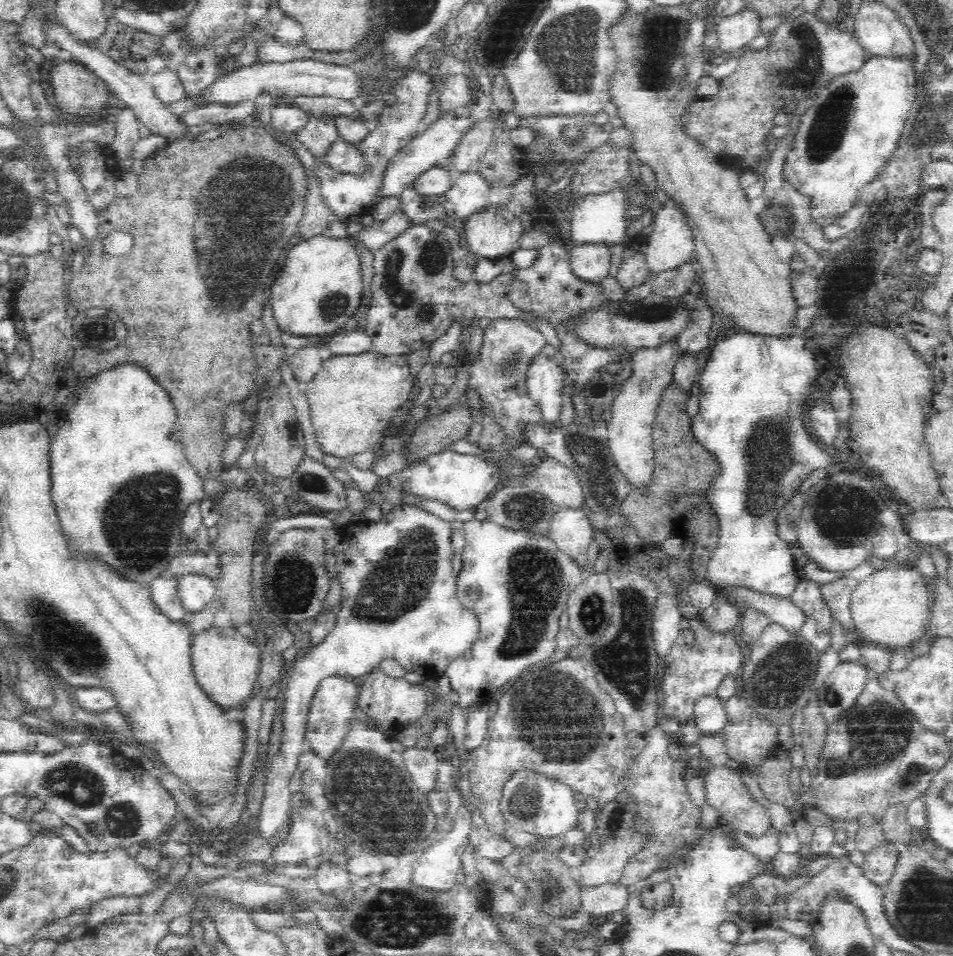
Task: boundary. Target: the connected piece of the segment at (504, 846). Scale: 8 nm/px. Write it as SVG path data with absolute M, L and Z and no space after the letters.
M477 810L471 816L469 841L474 846L476 857L489 858L497 863L508 854L512 854L516 847L504 836L490 833Z

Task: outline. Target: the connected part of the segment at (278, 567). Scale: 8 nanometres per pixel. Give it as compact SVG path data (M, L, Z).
M292 528L275 535L263 563L264 576L260 584L265 608L273 612L279 621L300 623L307 618L317 617L324 610L324 602L330 588L330 576L326 569L326 540L322 529Z

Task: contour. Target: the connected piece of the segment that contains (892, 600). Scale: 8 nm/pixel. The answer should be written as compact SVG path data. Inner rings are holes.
M884 566L884 569L875 570L857 584L851 592L849 609L856 634L860 636L861 641L870 641L893 651L900 648L909 649L910 644L918 642L922 636L926 635L931 616L931 601L928 586L916 569L911 566L907 568Z

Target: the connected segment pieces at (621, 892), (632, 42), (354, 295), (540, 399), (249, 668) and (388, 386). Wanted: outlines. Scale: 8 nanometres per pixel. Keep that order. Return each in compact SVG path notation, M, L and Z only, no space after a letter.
M616 884L579 885L581 905L595 916L595 922L608 919L613 912L620 912L628 902L627 886Z
M681 4L671 7L666 6L666 8L660 8L659 5L654 5L653 7L650 7L648 12L636 14L631 10L626 12L626 16L622 16L621 23L612 31L614 48L617 49L618 55L618 70L614 73L612 83L610 84L610 101L617 107L618 114L616 122L622 124L624 128L628 129L630 134L632 134L633 142L630 148L633 150L637 162L652 168L658 186L664 190L669 198L673 197L677 202L681 202L681 208L685 210L685 214L689 218L689 224L693 231L695 245L693 261L702 265L702 272L699 274L699 281L702 284L702 288L708 296L712 296L712 298L716 300L716 304L731 304L730 306L717 305L716 309L726 316L727 320L732 323L732 326L737 331L772 337L772 339L788 339L794 335L794 331L792 330L794 330L794 326L796 326L796 310L799 308L793 295L792 280L794 281L795 279L792 278L792 272L794 271L795 266L782 262L778 255L776 255L776 251L771 242L772 238L765 229L765 226L761 223L760 216L750 211L749 201L746 199L739 181L739 173L728 168L728 166L724 166L720 161L719 154L710 152L693 138L686 136L685 130L683 129L684 124L682 123L682 116L686 114L686 110L688 110L690 104L692 104L694 100L698 100L696 98L695 90L692 89L690 81L688 81L688 76L686 76L686 82L679 82L679 80L677 80L682 73L687 71L685 66L683 66L683 58L688 56L688 39L686 37L690 33L690 23L688 22L690 13L688 7L682 6Z
M319 235L293 243L266 295L282 333L314 339L353 324L362 298L362 283L358 250L345 239Z
M538 353L531 358L525 385L533 401L537 401L542 413L541 424L550 428L558 425L562 410L562 388L565 371L553 358Z
M210 627L191 639L190 656L196 683L210 701L227 712L242 708L253 696L260 664L260 649L234 627Z
M366 352L355 356L329 356L325 354L321 368L312 382L307 383L304 390L310 406L310 422L316 434L316 440L325 455L339 459L350 459L355 454L372 451L383 436L387 421L393 418L395 411L414 390L416 374L410 370L410 362L406 355L381 356L374 352Z

